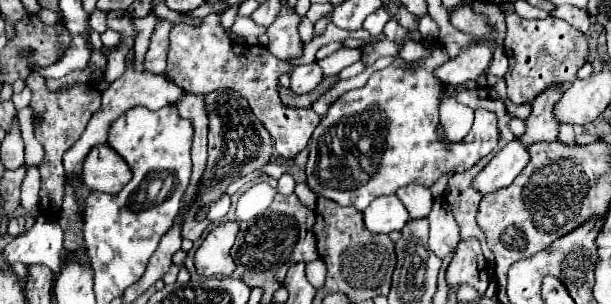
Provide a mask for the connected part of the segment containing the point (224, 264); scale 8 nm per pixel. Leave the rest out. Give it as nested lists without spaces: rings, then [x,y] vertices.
[[[221,222],[211,230],[211,234],[195,252],[195,268],[199,276],[231,276],[231,272],[235,270],[231,246],[237,232],[237,222]]]

